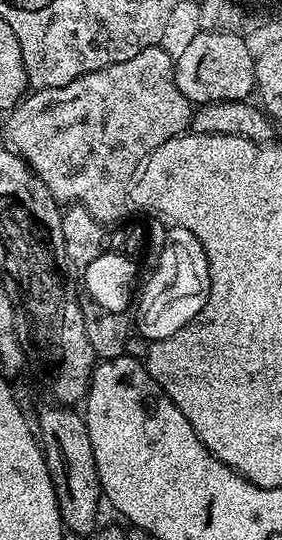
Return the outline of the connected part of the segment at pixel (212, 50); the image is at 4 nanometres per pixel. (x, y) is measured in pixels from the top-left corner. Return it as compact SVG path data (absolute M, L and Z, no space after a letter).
M199 30L199 35L194 35L186 43L182 52L177 52L174 65L174 80L189 99L191 104L201 105L204 103L227 103L228 101L246 101L255 94L256 84L254 81L254 65L256 62L255 52L250 52L250 47L245 43L241 34L232 31L207 31Z

